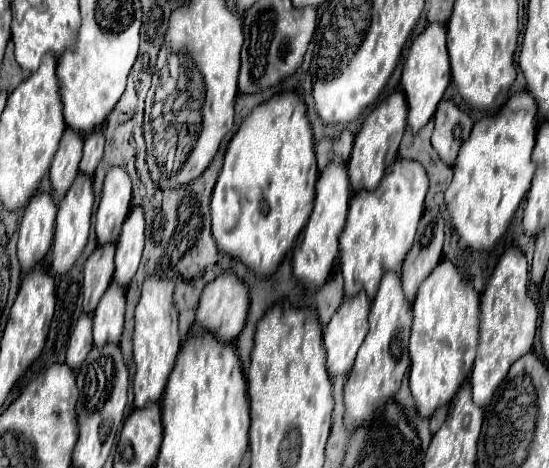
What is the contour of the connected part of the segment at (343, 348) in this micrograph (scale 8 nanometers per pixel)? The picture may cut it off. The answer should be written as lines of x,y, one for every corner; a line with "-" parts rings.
365,293
347,297
323,329
327,371
331,377
351,371
357,349
361,347
369,329
369,305
371,303

